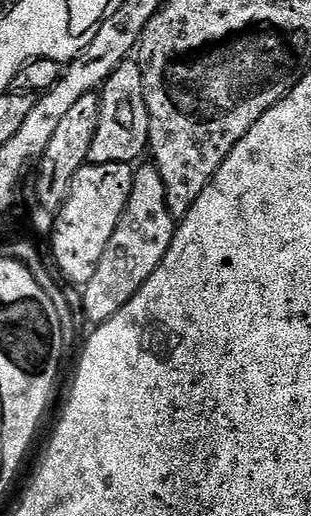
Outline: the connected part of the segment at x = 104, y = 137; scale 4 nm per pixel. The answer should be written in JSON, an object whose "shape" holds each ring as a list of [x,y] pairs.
{"shape":[[[126,61],[118,65],[118,69],[114,69],[114,73],[106,80],[102,88],[98,133],[94,133],[94,145],[90,145],[88,162],[98,165],[135,164],[137,162],[135,159],[143,151],[145,154],[149,150],[148,130],[151,120],[146,109],[143,66],[136,61]]]}

